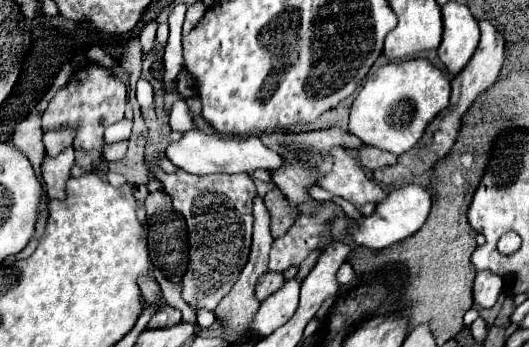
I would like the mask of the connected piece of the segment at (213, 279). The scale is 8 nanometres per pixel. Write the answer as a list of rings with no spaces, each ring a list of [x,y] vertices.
[[[153,169],[155,177],[173,201],[173,207],[183,213],[189,231],[189,265],[183,275],[183,299],[191,307],[215,311],[219,301],[235,285],[243,271],[251,247],[251,203],[255,185],[247,173],[239,175],[189,175],[177,171],[173,175]]]

